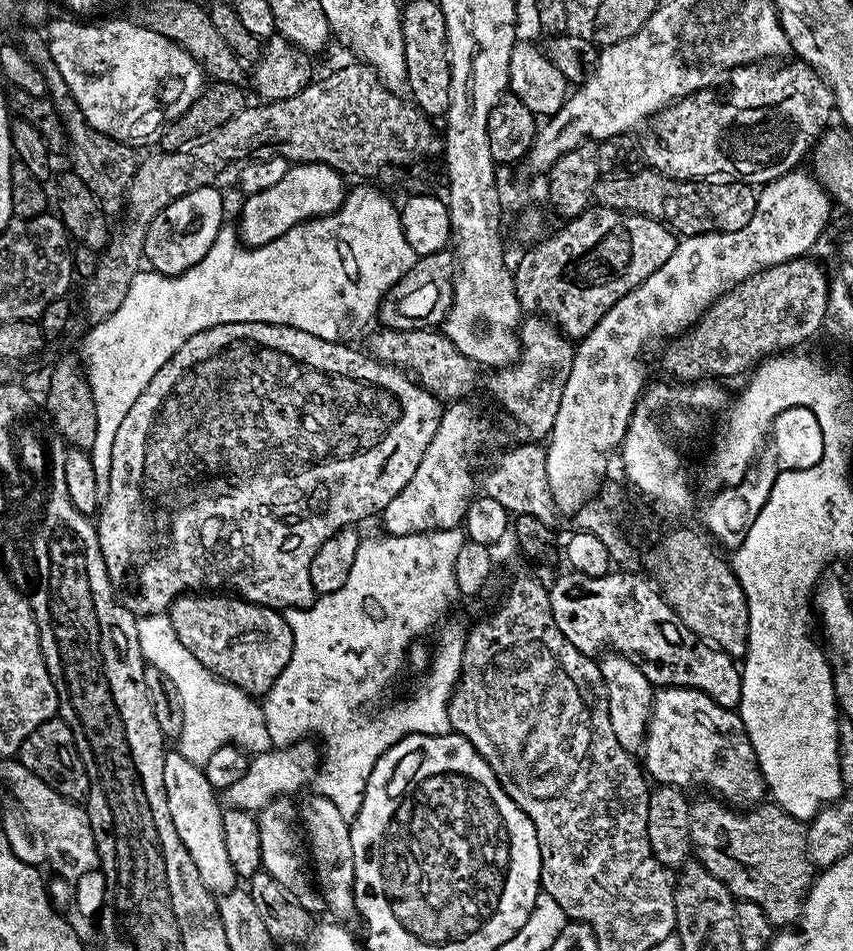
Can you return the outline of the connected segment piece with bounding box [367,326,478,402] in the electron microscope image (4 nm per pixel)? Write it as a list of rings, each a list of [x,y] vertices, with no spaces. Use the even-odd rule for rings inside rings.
[[[419,326],[403,329],[383,327],[378,330],[368,340],[369,355],[379,362],[411,372],[417,383],[434,396],[456,402],[468,397],[466,395],[475,388],[477,365],[466,358],[441,331]]]

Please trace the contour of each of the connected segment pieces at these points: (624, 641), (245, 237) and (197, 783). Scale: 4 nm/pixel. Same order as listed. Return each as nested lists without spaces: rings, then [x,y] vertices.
[[[615,570],[602,575],[567,571],[549,585],[548,597],[555,625],[580,653],[595,657],[608,649],[634,662],[655,687],[697,688],[718,706],[739,709],[737,661],[694,634],[650,580]]]
[[[293,163],[275,186],[243,197],[244,205],[240,208],[240,228],[238,227],[241,245],[261,248],[282,238],[282,234],[286,234],[286,230],[294,226],[336,212],[346,195],[343,179],[345,177],[328,164]]]
[[[178,750],[165,751],[164,785],[170,818],[174,818],[174,830],[178,830],[178,838],[190,854],[198,870],[198,878],[202,878],[202,886],[213,894],[232,891],[237,887],[238,877],[234,866],[230,866],[226,841],[222,839],[222,806],[217,790],[207,781],[203,767],[188,761]]]

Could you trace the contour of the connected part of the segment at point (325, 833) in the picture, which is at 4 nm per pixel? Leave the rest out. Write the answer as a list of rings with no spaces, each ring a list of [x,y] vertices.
[[[312,794],[312,797],[309,800],[299,801],[298,807],[300,809],[300,822],[302,825],[303,835],[306,837],[306,848],[310,853],[310,868],[314,873],[314,883],[320,893],[324,898],[324,906],[325,909],[331,914],[337,921],[344,922],[347,921],[346,918],[349,915],[350,917],[354,912],[354,905],[352,902],[352,887],[354,886],[354,850],[350,850],[350,821],[346,818],[342,818],[342,813],[338,811],[338,806],[334,806],[334,802],[330,802],[330,798],[326,798],[325,796],[321,796],[319,794]]]

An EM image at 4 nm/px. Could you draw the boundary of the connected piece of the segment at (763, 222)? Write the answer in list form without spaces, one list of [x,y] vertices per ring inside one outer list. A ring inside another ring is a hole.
[[[815,179],[808,182],[772,181],[757,193],[754,214],[740,230],[707,232],[686,236],[676,243],[673,254],[654,272],[618,300],[595,324],[594,330],[583,337],[572,355],[570,377],[562,390],[557,417],[546,444],[548,486],[561,517],[573,517],[586,501],[596,495],[603,484],[608,468],[608,454],[619,449],[625,438],[629,420],[647,385],[646,368],[638,358],[650,340],[662,334],[671,337],[691,327],[704,315],[705,308],[724,296],[734,284],[751,279],[752,275],[771,265],[795,260],[807,252],[825,230],[834,204],[831,196]]]

